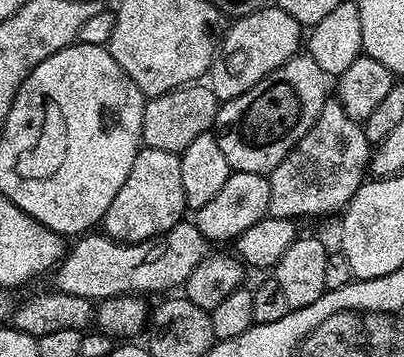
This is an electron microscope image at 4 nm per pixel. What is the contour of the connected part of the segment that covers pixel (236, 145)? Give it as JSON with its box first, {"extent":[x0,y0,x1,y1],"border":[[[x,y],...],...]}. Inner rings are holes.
{"extent":[213,55,329,175],"border":[[[296,55],[277,71],[265,75],[261,83],[249,87],[245,95],[222,102],[213,132],[225,159],[237,173],[270,175],[293,151],[293,147],[317,123],[321,107],[329,100],[329,78],[309,55]]]}

